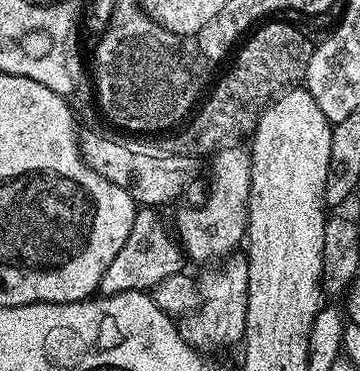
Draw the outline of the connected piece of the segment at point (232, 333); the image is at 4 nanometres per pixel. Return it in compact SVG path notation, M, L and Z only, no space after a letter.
M236 253L228 255L218 265L206 268L203 276L198 276L200 304L194 313L188 314L178 324L179 336L200 353L211 353L214 347L231 347L242 340L245 333L245 313L247 312L247 286L249 269L246 258Z

